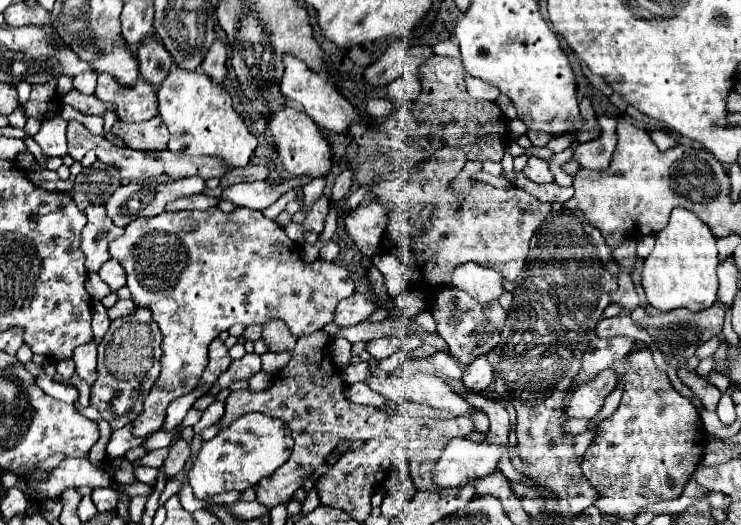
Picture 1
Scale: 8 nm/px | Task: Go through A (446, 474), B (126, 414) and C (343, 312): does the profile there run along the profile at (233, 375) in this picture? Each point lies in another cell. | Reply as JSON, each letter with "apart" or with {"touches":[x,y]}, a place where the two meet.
{"A":"apart","B":"apart","C":"apart"}

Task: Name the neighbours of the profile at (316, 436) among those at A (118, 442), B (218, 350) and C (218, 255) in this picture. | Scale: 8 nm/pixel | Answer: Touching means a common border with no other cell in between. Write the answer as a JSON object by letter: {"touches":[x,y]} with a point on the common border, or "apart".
{"A":"apart","B":"apart","C":{"touches":[289,329]}}

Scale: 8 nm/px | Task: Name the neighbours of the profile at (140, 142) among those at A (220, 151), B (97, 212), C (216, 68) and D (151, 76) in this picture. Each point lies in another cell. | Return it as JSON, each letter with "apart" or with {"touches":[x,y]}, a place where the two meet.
{"A":{"touches":[167,129]},"B":"apart","C":"apart","D":"apart"}

